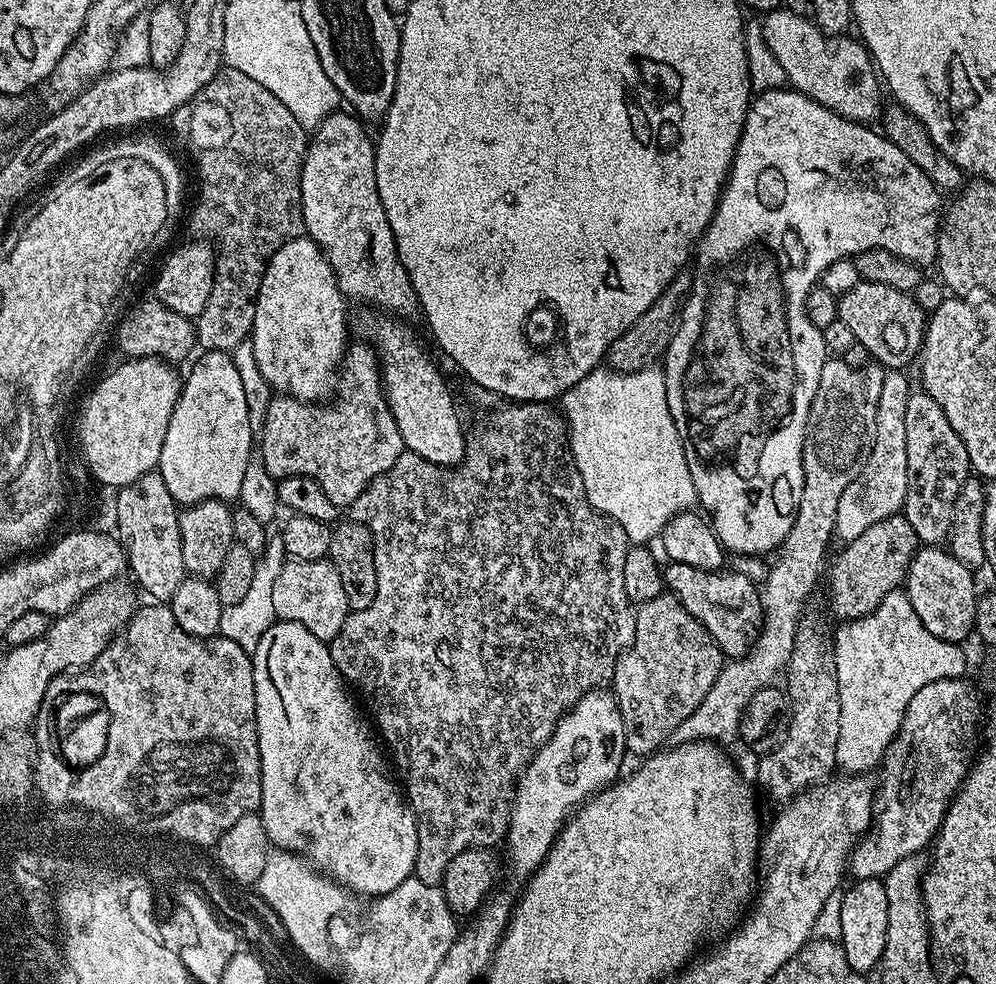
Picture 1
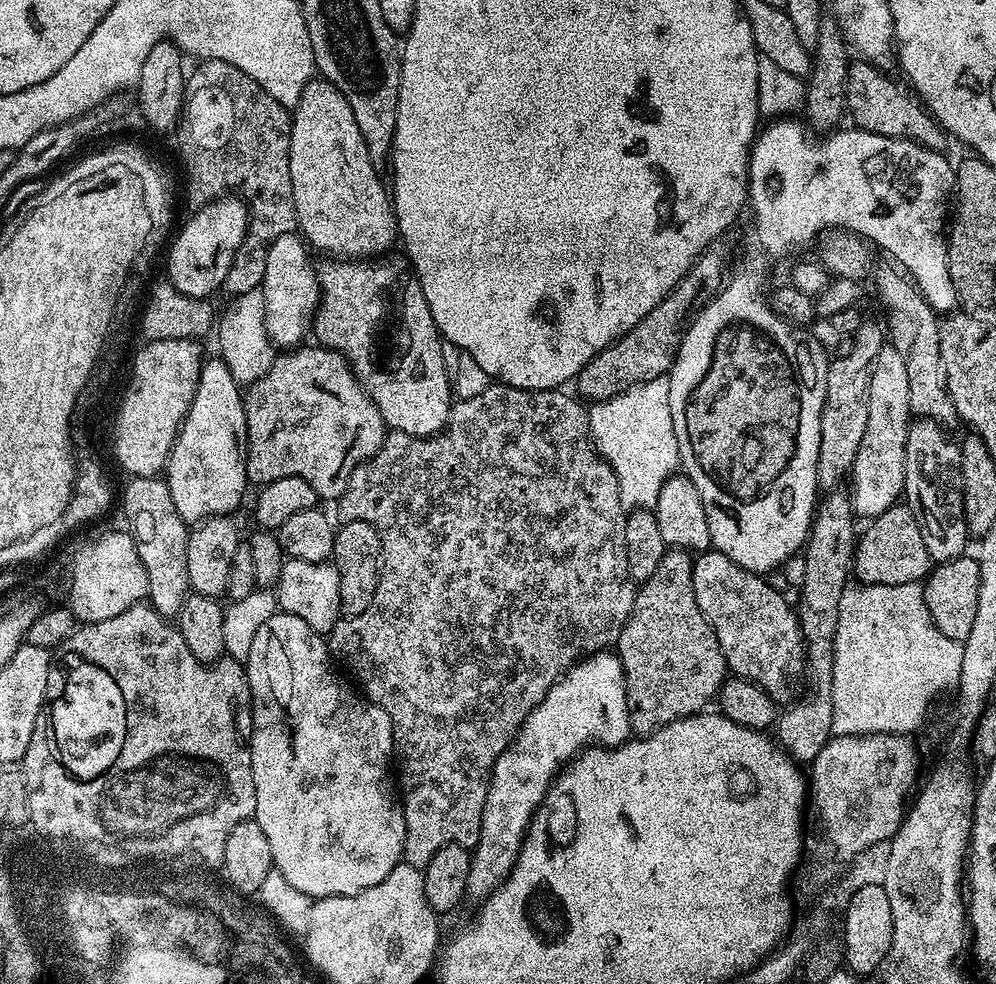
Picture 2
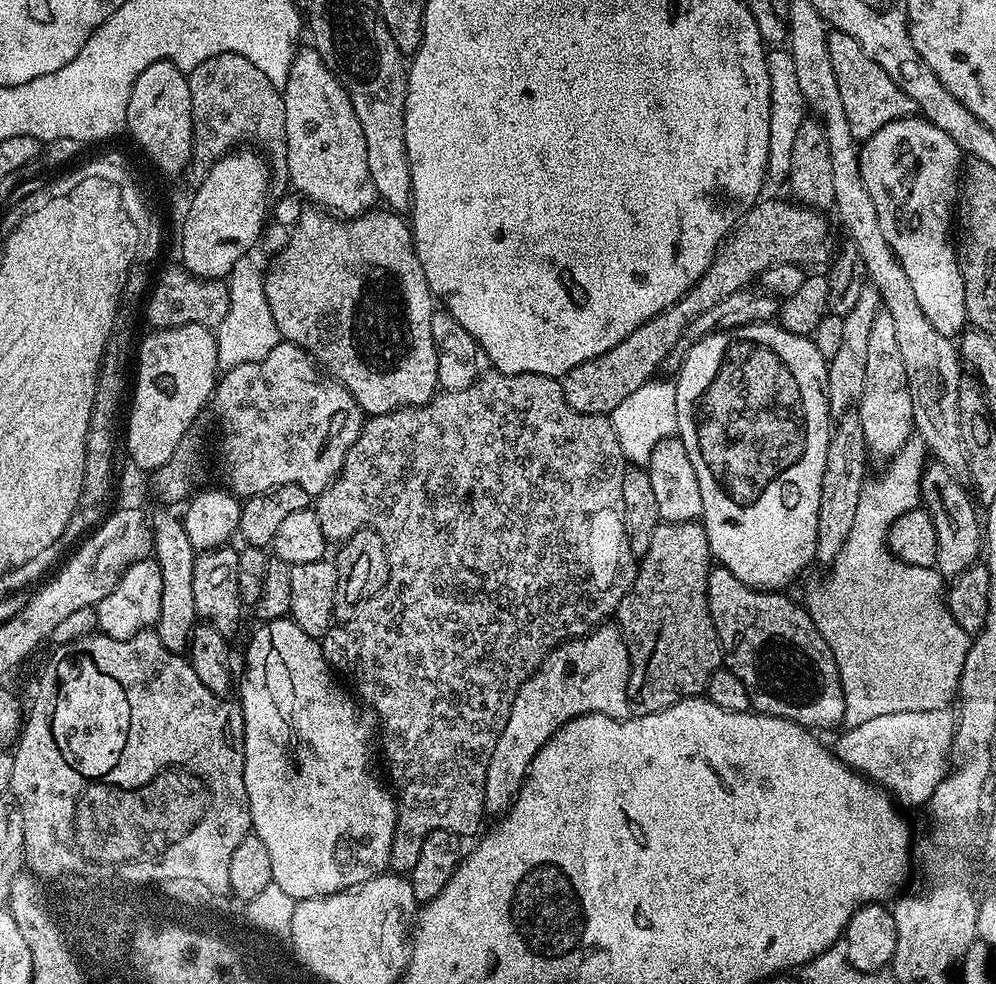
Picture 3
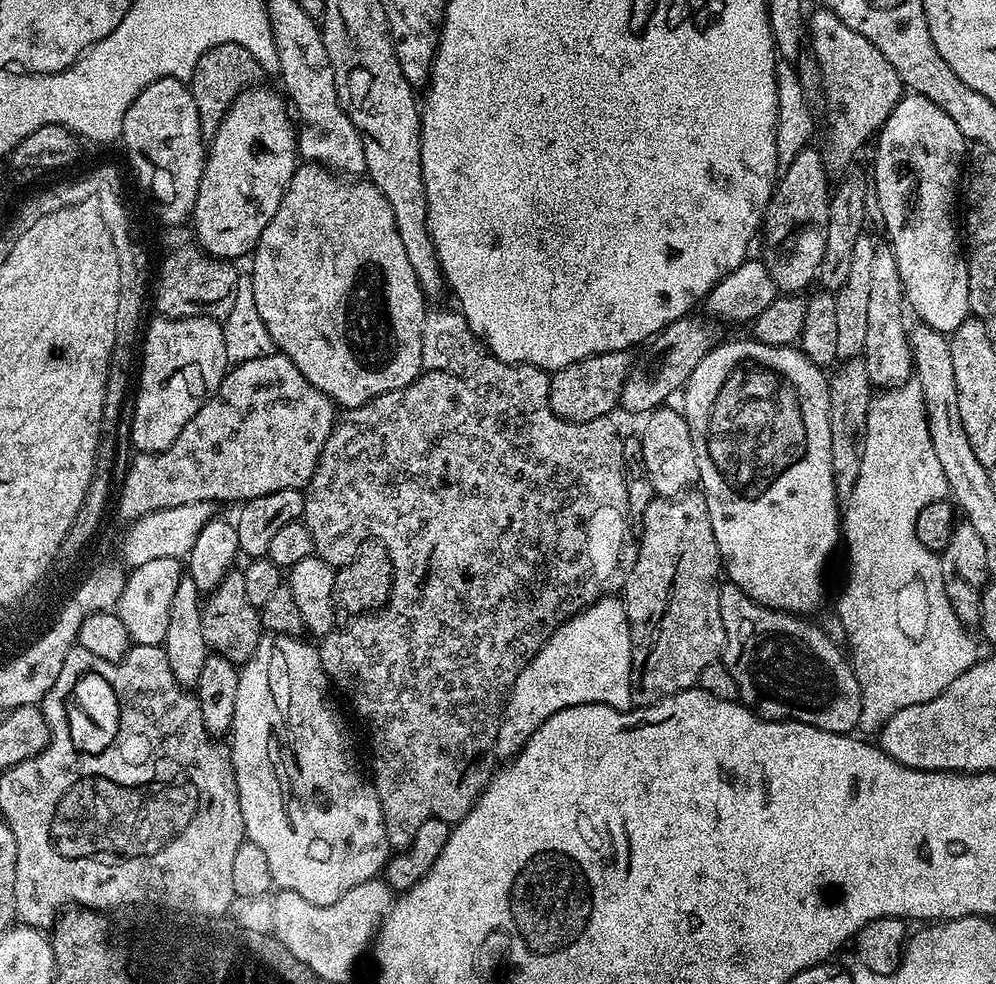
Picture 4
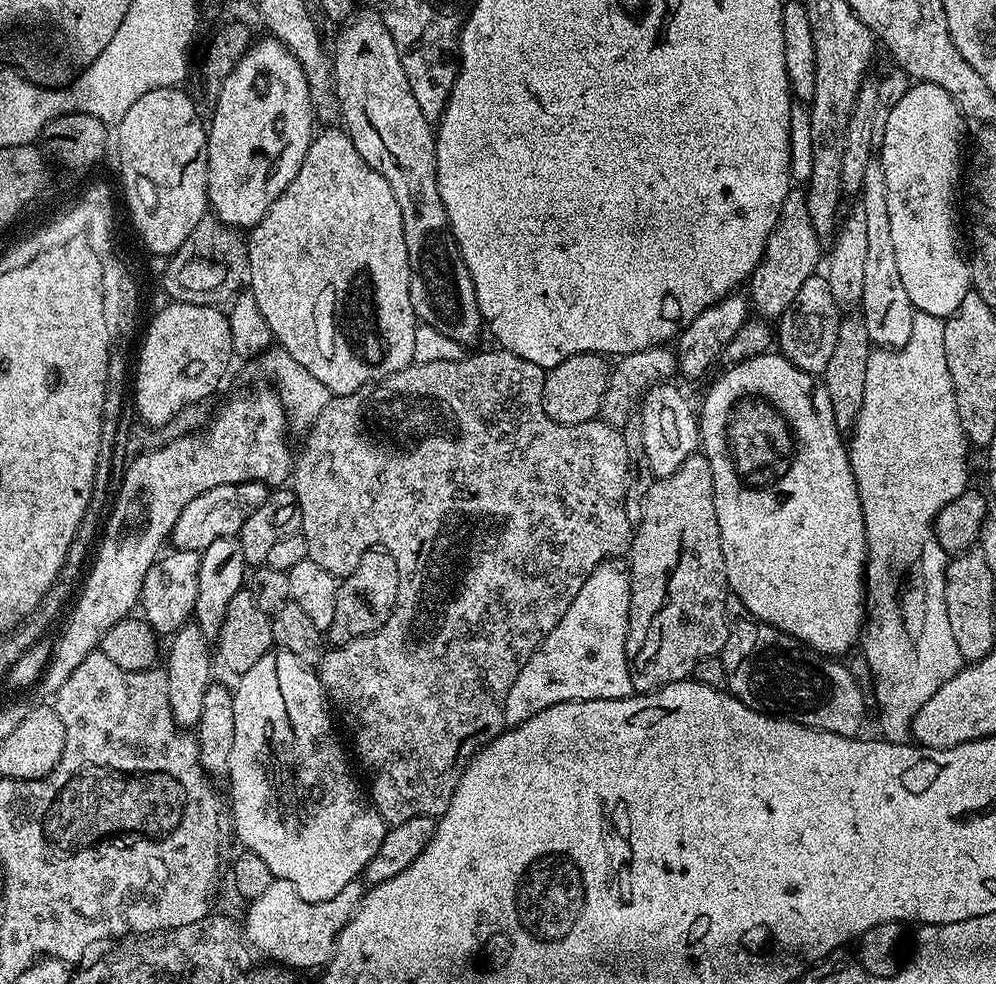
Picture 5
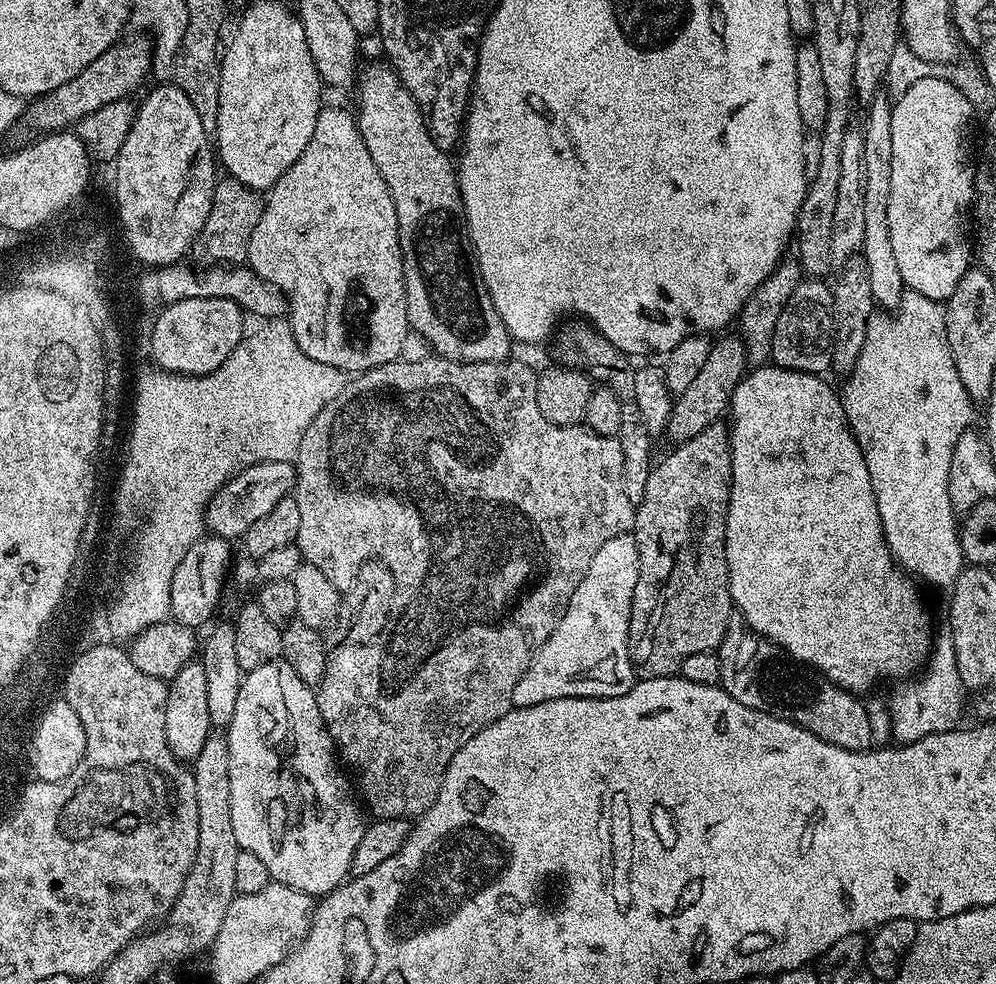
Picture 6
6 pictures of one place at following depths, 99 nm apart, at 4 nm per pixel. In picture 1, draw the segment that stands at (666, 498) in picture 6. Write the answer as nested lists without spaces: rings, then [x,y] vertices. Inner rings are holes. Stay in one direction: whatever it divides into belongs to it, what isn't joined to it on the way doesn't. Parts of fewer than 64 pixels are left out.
[[[661,594],[658,598],[650,598],[650,602],[639,605],[635,609],[636,629],[632,645],[626,649],[616,660],[616,669],[612,671],[610,691],[616,698],[616,705],[622,714],[624,723],[624,747],[639,758],[647,758],[657,751],[671,737],[672,731],[710,694],[710,686],[714,686],[714,678],[718,678],[721,668],[726,663],[726,657],[721,652],[714,638],[686,610],[679,596]]]

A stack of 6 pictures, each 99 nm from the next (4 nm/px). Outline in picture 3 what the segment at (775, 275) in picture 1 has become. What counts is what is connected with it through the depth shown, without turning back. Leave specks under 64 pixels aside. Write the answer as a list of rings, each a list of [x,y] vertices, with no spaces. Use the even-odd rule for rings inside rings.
[[[919,115],[904,116],[868,137],[860,148],[860,173],[878,210],[882,234],[906,270],[922,314],[938,334],[959,337],[968,315],[954,243],[954,209],[962,180],[962,153],[954,138]],[[776,322],[747,324],[741,328],[726,328],[722,332],[712,332],[710,335],[695,341],[691,347],[692,349],[690,349],[688,353],[686,351],[683,353],[679,369],[674,376],[674,383],[676,385],[676,430],[678,439],[682,442],[682,446],[686,446],[686,454],[690,454],[690,466],[694,466],[694,474],[698,474],[698,490],[702,490],[702,510],[704,511],[702,523],[706,530],[708,545],[712,551],[712,559],[719,567],[730,570],[730,574],[734,574],[734,578],[738,578],[746,586],[750,586],[757,590],[787,589],[787,584],[790,583],[808,563],[813,563],[813,561],[816,560],[816,543],[818,542],[818,504],[822,502],[822,474],[826,470],[826,450],[828,449],[828,443],[832,437],[830,413],[828,411],[828,361],[822,358],[822,354],[818,354],[818,346],[811,338],[799,336],[798,334],[790,334]]]

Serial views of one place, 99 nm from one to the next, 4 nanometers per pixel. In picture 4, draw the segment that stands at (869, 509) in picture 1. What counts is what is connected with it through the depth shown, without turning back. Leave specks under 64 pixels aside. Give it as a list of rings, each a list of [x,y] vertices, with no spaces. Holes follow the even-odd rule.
[[[888,246],[877,247],[872,263],[870,281],[870,299],[868,300],[866,313],[866,346],[862,353],[862,359],[866,370],[870,374],[873,385],[877,389],[887,390],[898,384],[907,384],[913,375],[912,347],[908,344],[909,325],[904,325],[904,312],[906,313],[906,301],[904,299],[904,287],[902,278],[898,274],[898,262],[895,251]]]

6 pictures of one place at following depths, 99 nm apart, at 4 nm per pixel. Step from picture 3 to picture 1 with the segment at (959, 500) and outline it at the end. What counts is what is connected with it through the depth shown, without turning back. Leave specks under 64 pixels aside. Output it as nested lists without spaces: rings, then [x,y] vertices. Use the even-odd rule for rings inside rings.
[[[923,390],[909,391],[906,402],[906,470],[908,489],[902,515],[906,518],[906,522],[910,522],[910,526],[914,526],[914,534],[921,545],[943,545],[950,534],[954,518],[954,498],[958,498],[962,486],[970,478],[970,465],[966,446],[962,446],[962,438],[954,434],[954,426],[950,426],[942,406],[938,406],[938,402],[934,402],[934,398],[930,398],[930,394]]]

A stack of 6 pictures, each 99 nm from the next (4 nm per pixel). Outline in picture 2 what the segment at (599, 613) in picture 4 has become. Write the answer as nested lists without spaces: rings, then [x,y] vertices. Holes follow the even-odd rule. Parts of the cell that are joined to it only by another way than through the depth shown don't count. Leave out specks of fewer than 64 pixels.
[[[605,650],[602,652],[593,652],[573,663],[572,667],[565,671],[564,675],[550,686],[550,690],[542,698],[542,702],[538,702],[538,706],[534,706],[534,710],[528,717],[524,719],[524,725],[516,732],[516,737],[512,739],[508,749],[494,762],[492,767],[492,777],[488,783],[488,793],[486,794],[486,806],[482,810],[482,826],[480,827],[480,837],[475,848],[471,849],[470,859],[468,861],[468,890],[467,899],[475,902],[483,902],[485,898],[498,887],[503,880],[508,877],[510,870],[516,864],[516,859],[520,853],[520,847],[524,844],[524,834],[527,832],[532,815],[536,813],[544,800],[544,795],[548,793],[548,787],[552,785],[552,781],[556,779],[562,766],[567,765],[569,761],[580,755],[585,748],[589,746],[603,746],[605,748],[618,748],[625,740],[629,739],[630,729],[628,726],[628,703],[626,702],[626,686],[624,685],[624,667],[620,661],[619,655],[615,651]]]

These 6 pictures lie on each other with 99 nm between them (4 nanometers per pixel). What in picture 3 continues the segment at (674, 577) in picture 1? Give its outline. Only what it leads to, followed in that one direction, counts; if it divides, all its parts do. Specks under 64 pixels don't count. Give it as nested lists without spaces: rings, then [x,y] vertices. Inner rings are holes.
[[[719,566],[713,567],[708,574],[708,609],[712,615],[712,625],[716,628],[716,633],[720,639],[720,647],[722,649],[722,660],[730,671],[738,678],[742,678],[742,686],[746,686],[746,694],[748,695],[748,703],[753,709],[760,710],[769,704],[766,708],[767,715],[781,716],[784,720],[801,719],[800,712],[813,712],[812,720],[820,728],[832,728],[835,724],[838,726],[844,724],[844,711],[846,710],[846,702],[842,694],[842,682],[836,679],[838,674],[838,666],[834,662],[834,654],[829,652],[824,646],[824,641],[816,638],[813,639],[813,644],[807,640],[806,637],[800,636],[800,612],[802,616],[802,608],[795,604],[790,597],[784,596],[783,591],[780,590],[757,590],[746,586],[738,578],[734,578],[734,574],[730,574],[730,570],[721,568]]]

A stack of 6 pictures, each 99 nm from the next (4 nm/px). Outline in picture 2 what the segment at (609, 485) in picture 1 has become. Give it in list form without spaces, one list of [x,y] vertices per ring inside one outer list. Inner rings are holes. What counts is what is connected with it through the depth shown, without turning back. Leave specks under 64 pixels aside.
[[[667,376],[650,378],[650,382],[635,384],[634,387],[627,388],[625,392],[614,398],[595,401],[587,409],[587,413],[591,443],[597,453],[614,470],[625,509],[651,509],[664,483],[670,477],[677,475],[680,468],[678,438],[674,434],[674,422],[670,418],[670,382]]]

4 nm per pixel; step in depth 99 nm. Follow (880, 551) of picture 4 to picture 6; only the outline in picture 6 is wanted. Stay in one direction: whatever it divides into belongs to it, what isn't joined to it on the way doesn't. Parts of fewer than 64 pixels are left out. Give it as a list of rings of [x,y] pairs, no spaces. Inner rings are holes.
[[[905,291],[900,299],[899,308],[895,309],[894,314],[887,311],[877,311],[870,318],[866,326],[866,342],[862,342],[862,354],[858,354],[858,362],[854,365],[848,380],[842,387],[842,399],[844,402],[844,413],[848,419],[848,425],[852,427],[852,432],[856,436],[858,446],[862,450],[862,458],[866,458],[866,470],[870,470],[870,486],[874,486],[874,498],[878,502],[878,518],[882,518],[882,530],[888,543],[888,549],[893,560],[907,575],[917,581],[925,580],[928,584],[933,584],[936,588],[951,589],[952,585],[961,574],[966,561],[960,549],[960,538],[958,535],[958,518],[952,506],[950,490],[950,462],[954,454],[954,446],[963,432],[969,431],[972,420],[972,408],[974,402],[966,394],[962,386],[962,378],[958,378],[958,370],[954,366],[952,351],[946,338],[946,318],[944,317],[945,305],[938,300],[931,300],[917,292]],[[943,635],[935,637],[923,671],[915,678],[901,683],[897,687],[901,688],[893,694],[892,700],[890,699],[892,738],[897,745],[913,744],[930,734],[949,732],[961,723],[960,703],[963,702],[964,696],[966,697],[966,689],[958,674],[958,658],[954,658],[952,637]]]

